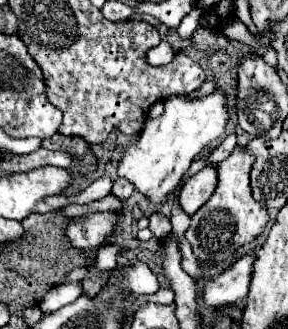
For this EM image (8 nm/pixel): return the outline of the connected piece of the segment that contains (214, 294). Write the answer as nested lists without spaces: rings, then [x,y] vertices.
[[[247,254],[239,258],[229,270],[225,270],[219,276],[213,276],[205,286],[203,286],[203,304],[211,308],[219,308],[225,304],[237,304],[237,300],[245,300],[249,292],[249,282],[251,282],[251,272],[253,272],[253,262],[255,256]]]

